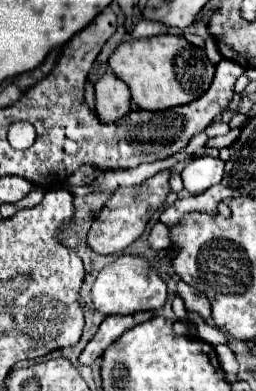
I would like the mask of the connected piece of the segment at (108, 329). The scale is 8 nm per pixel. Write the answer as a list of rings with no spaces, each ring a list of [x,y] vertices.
[[[144,312],[144,314],[130,314],[130,316],[106,316],[104,322],[100,324],[96,336],[88,342],[88,346],[82,350],[78,362],[82,366],[92,366],[96,358],[100,358],[104,354],[104,350],[118,338],[122,336],[126,330],[150,320],[152,314]]]

